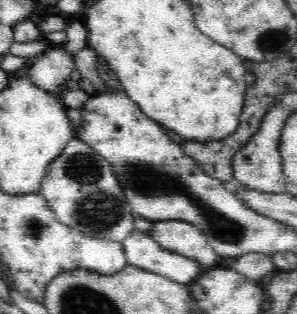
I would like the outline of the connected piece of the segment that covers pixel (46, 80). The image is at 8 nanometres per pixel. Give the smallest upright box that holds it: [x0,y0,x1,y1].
[28,44,76,98]

